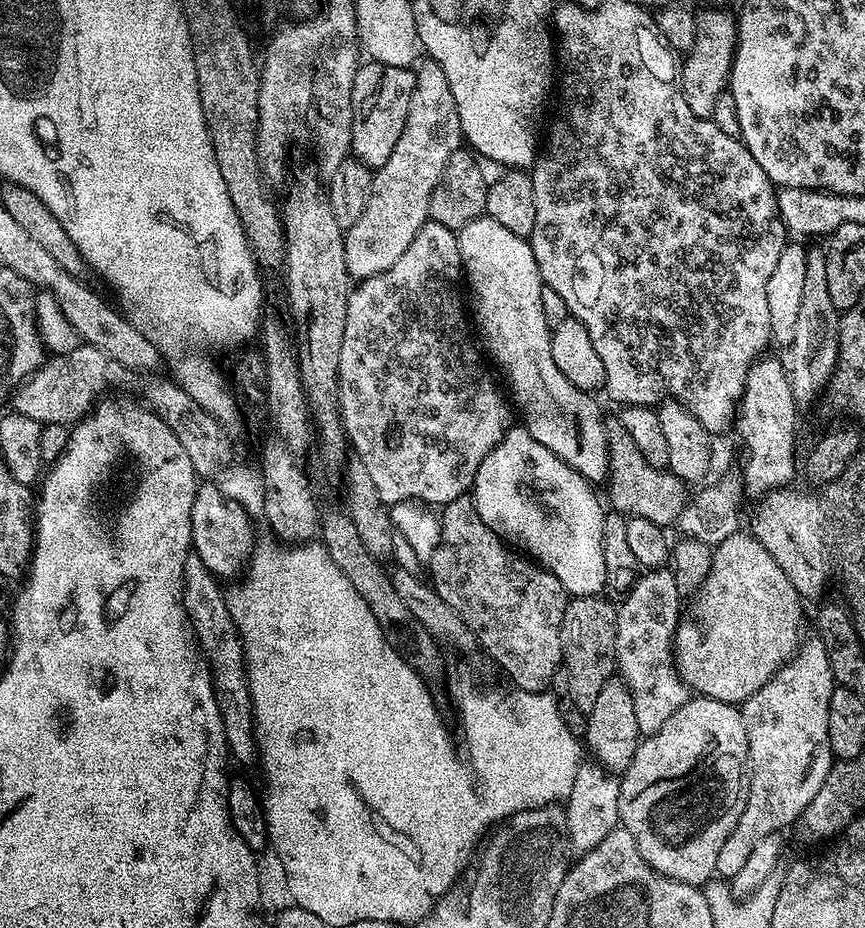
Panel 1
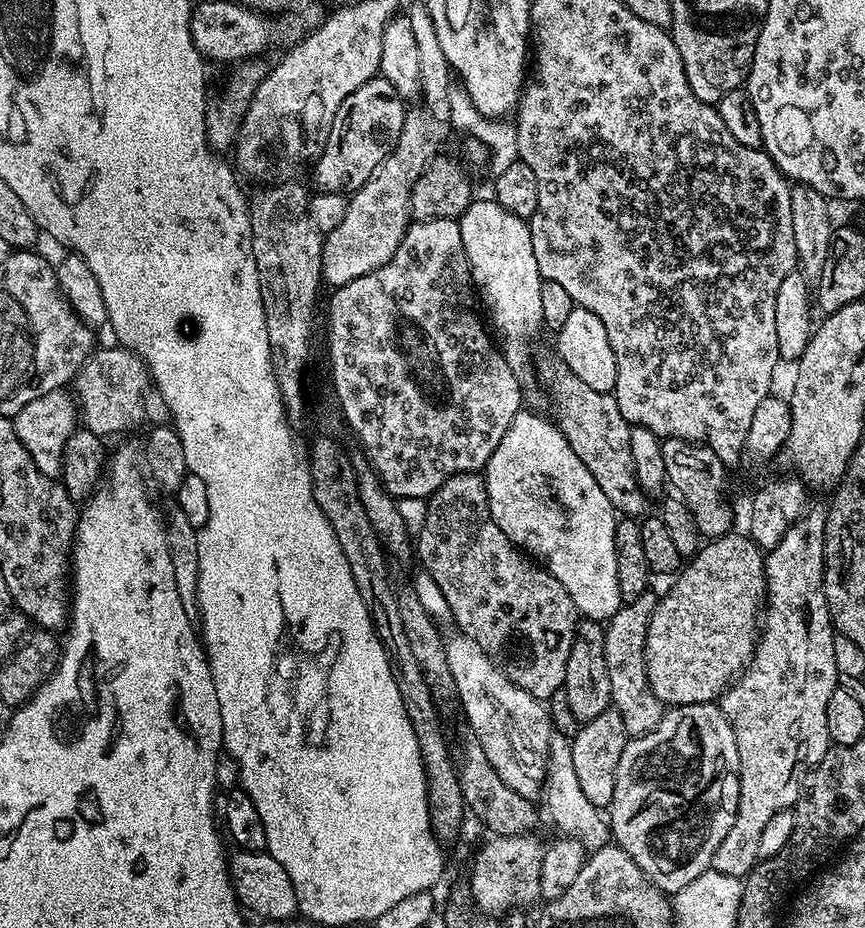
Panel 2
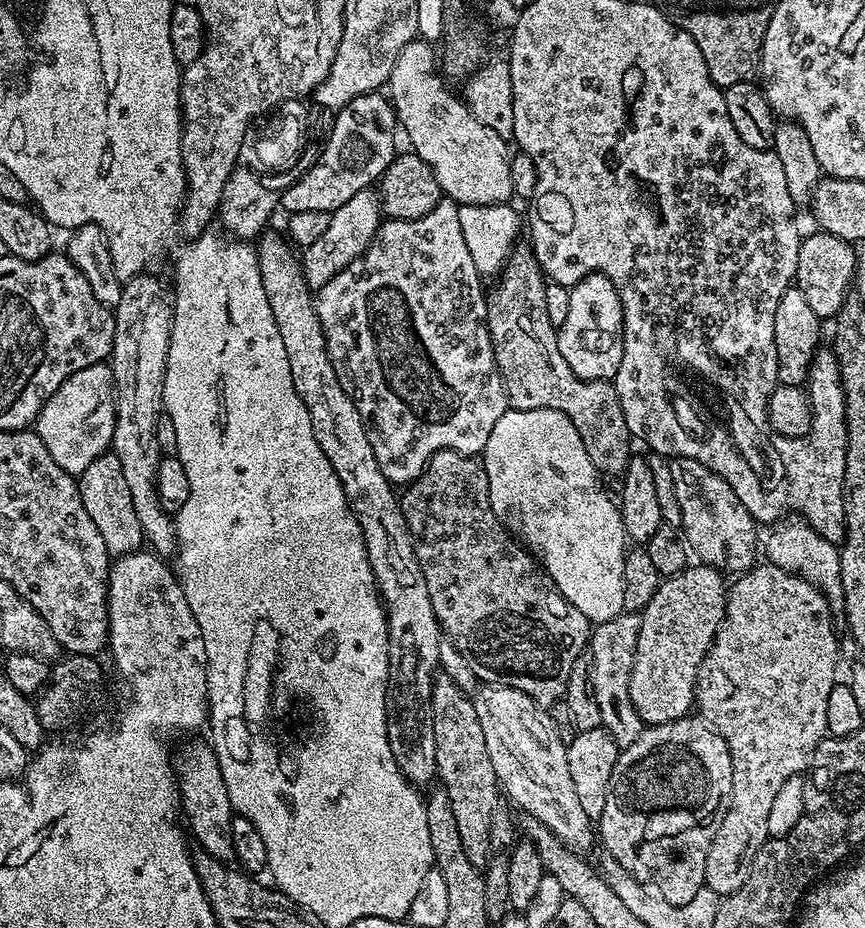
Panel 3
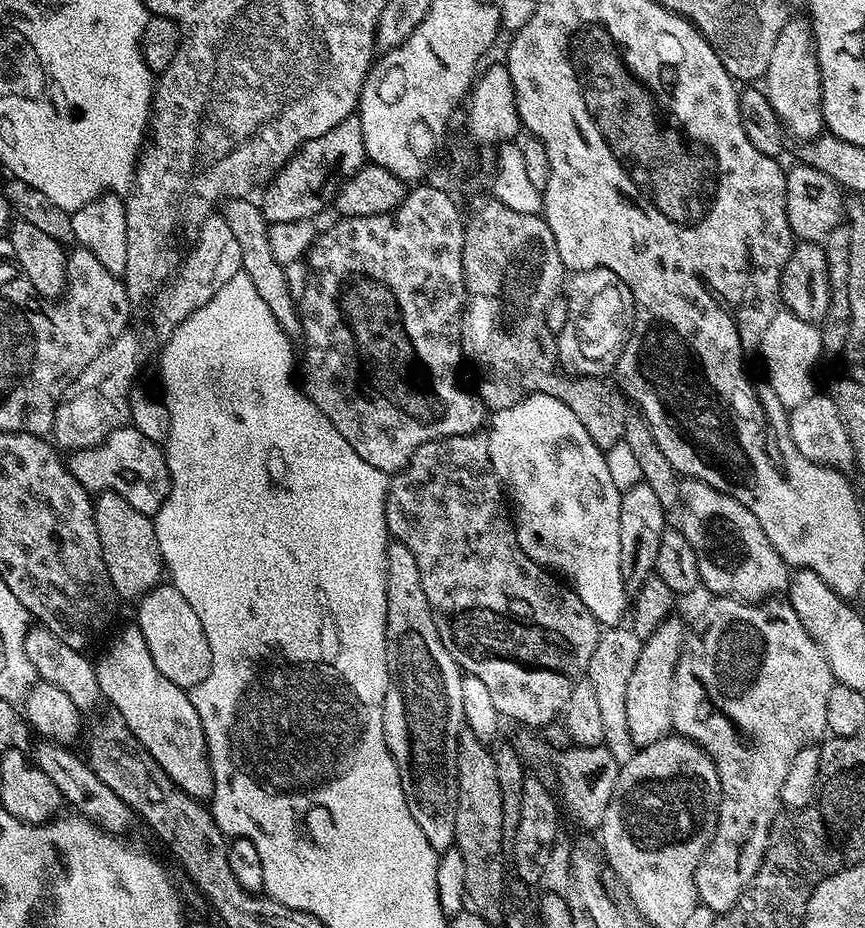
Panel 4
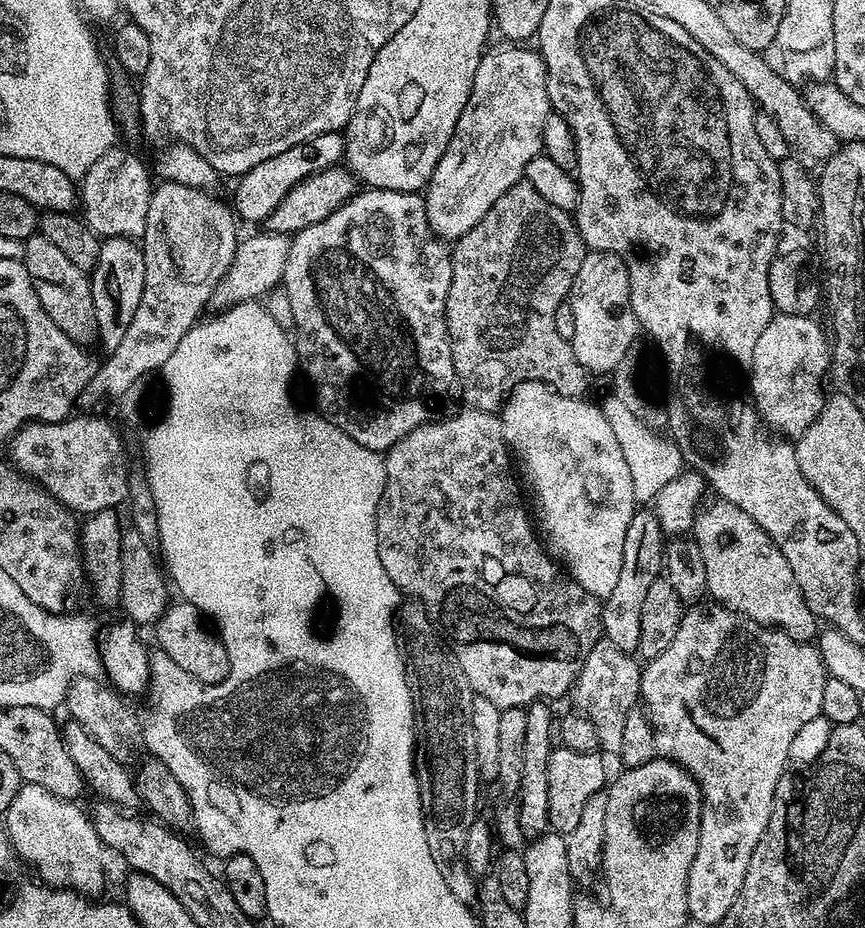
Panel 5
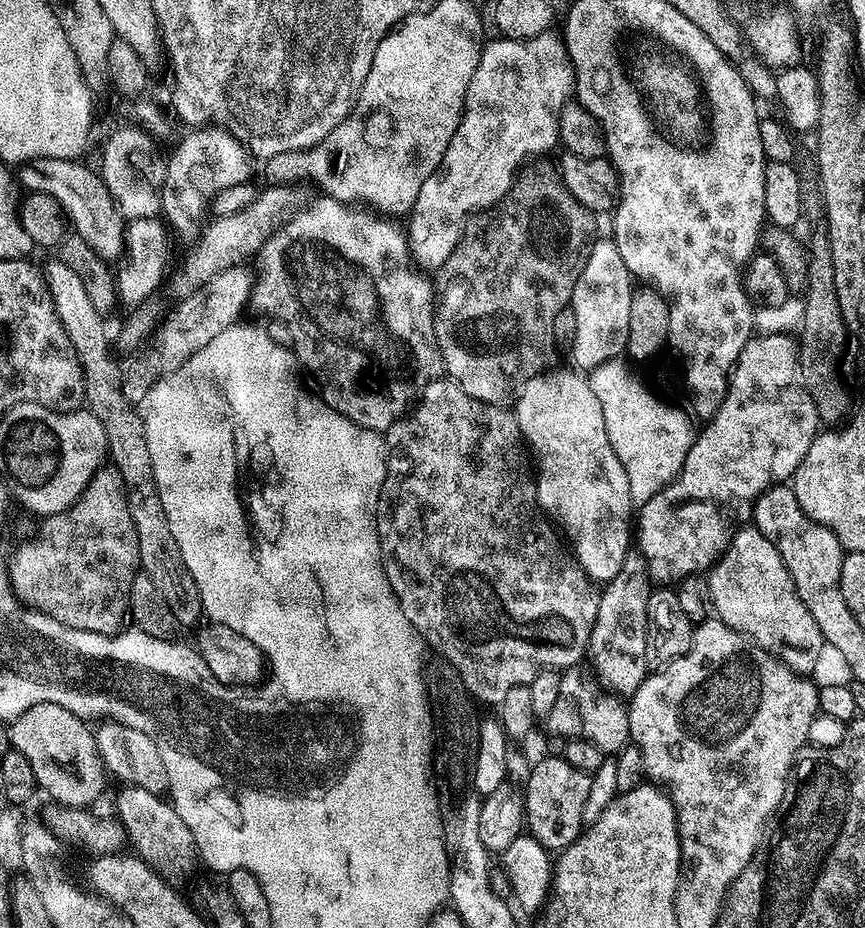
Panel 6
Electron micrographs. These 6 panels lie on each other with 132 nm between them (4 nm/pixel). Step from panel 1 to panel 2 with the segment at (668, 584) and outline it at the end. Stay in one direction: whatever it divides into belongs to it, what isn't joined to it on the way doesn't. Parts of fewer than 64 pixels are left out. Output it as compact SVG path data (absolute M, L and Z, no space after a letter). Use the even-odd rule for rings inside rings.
M649 590L643 592L634 602L621 603L612 619L607 621L604 629L604 653L606 654L606 674L610 674L611 707L622 714L622 726L626 726L629 737L644 736L664 716L666 706L654 694L650 682L646 678L646 630L650 626L650 618L656 609L657 593Z

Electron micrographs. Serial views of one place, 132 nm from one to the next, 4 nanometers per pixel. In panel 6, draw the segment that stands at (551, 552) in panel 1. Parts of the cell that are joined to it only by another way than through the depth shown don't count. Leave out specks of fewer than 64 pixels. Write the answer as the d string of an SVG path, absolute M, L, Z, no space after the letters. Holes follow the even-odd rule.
M568 368L557 372L545 370L523 381L524 389L514 411L520 432L538 465L535 477L540 509L562 529L588 579L607 582L622 570L630 551L628 543L634 540L630 482L622 462L618 462L618 454L614 454L614 446L610 446L602 402L594 398L588 376Z

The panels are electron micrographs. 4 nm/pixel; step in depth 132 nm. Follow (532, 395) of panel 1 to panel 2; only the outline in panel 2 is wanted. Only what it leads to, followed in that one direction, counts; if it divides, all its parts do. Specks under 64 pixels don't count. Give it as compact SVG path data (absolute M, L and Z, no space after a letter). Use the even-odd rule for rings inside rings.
M473 199L472 205L460 217L462 246L470 266L472 283L478 293L483 311L488 311L487 319L492 319L491 327L496 327L495 335L500 335L499 343L514 378L518 378L525 393L538 388L538 377L534 355L532 356L532 339L542 332L542 298L538 261L534 259L534 242L529 221L510 214L495 199Z

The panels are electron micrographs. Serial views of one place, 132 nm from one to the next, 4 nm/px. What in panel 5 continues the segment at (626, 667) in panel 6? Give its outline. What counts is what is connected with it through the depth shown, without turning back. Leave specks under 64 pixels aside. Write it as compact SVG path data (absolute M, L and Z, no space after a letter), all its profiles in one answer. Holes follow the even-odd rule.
M636 511L634 518L630 518L630 527L626 530L626 546L622 546L622 571L618 574L618 583L614 585L613 592L603 600L600 610L600 626L603 635L610 642L614 642L614 646L629 654L639 649L642 638L642 602L646 598L646 590L650 590L650 585L655 580L661 579L665 555L666 534L658 522L655 511Z

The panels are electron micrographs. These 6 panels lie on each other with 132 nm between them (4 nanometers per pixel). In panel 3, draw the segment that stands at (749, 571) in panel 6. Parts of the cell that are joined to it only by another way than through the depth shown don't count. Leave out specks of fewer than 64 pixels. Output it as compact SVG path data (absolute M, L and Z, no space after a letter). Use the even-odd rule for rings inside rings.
M674 456L668 460L670 478L674 478L674 494L678 494L678 510L682 510L680 528L695 559L709 564L722 574L743 574L753 567L756 556L757 521L738 502L734 490L718 474L694 458Z

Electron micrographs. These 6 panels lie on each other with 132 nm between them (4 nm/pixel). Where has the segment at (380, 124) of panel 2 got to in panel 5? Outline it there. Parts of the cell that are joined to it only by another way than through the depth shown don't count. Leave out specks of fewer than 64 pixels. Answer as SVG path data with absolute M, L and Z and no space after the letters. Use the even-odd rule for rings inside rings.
M327 132L321 136L316 136L307 144L290 146L290 150L282 150L282 154L274 154L266 162L258 162L258 166L247 169L239 177L236 184L236 208L234 212L237 217L240 216L250 223L256 224L267 221L274 210L306 178L310 178L315 172L321 172L327 168L335 168L344 158L344 137L340 132ZM240 215L240 216L239 216Z

